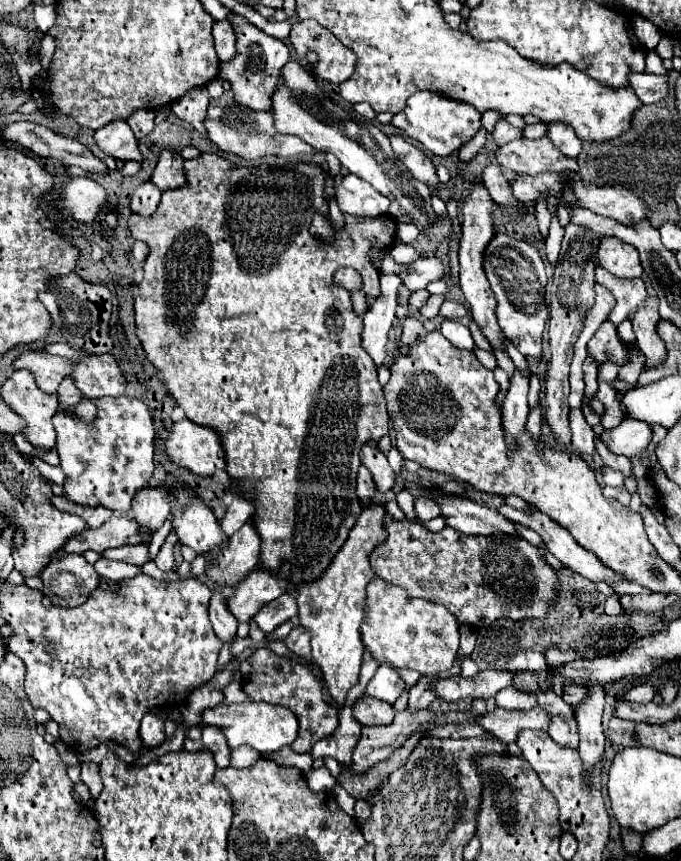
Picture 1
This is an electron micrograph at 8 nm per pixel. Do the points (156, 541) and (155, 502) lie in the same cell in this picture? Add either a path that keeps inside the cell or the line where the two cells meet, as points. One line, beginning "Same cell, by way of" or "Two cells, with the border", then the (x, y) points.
Two cells, with the border (149, 535), (152, 535), (154, 532), (157, 532), (163, 526), (163, 523), (167, 520), (167, 517), (170, 515), (170, 512)

